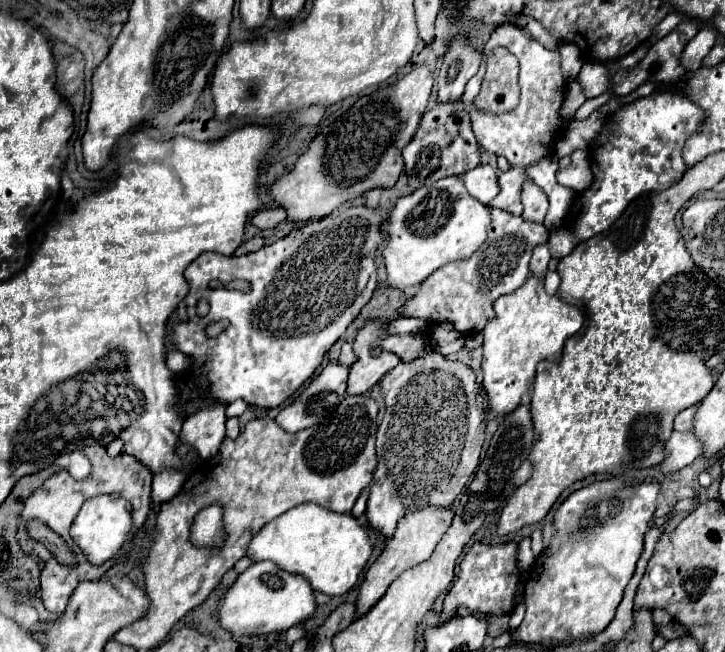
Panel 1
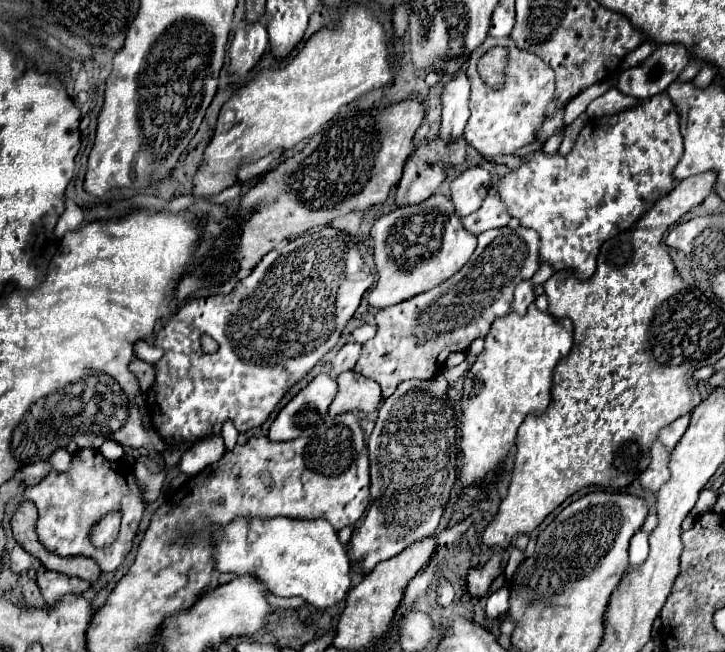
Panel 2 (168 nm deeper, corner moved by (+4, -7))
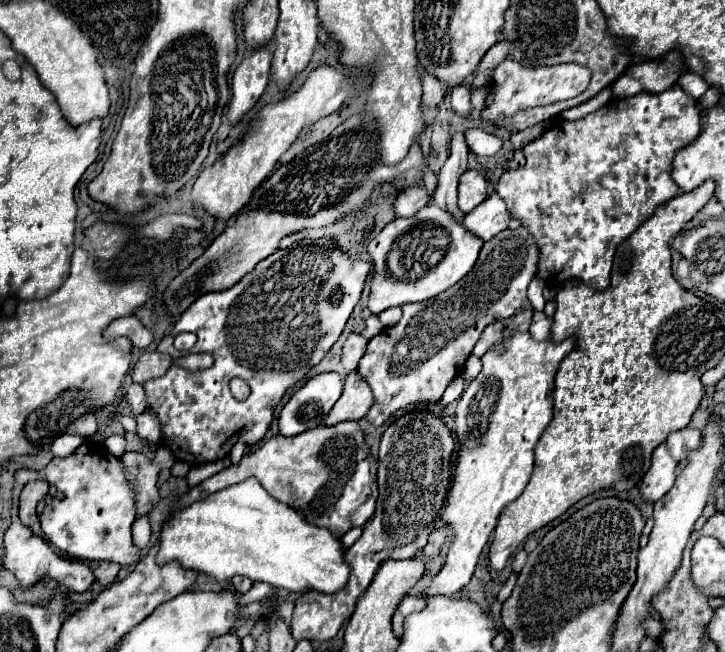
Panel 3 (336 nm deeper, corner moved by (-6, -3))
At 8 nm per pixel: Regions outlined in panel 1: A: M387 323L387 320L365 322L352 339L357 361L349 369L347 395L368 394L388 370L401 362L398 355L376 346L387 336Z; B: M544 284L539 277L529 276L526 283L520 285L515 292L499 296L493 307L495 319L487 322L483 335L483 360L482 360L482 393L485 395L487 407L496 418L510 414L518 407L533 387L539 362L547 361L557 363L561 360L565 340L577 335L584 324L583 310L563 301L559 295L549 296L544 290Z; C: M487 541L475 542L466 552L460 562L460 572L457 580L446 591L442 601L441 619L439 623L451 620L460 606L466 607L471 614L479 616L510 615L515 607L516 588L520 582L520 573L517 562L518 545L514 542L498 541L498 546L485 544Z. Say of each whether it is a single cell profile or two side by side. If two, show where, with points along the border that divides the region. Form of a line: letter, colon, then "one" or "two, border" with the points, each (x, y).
A: one
B: one
C: one

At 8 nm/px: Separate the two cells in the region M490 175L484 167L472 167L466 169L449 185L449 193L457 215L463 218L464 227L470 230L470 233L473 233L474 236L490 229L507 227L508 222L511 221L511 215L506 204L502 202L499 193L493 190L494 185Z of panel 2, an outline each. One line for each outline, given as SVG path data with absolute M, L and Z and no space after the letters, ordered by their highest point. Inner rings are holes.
M484 167L466 169L449 185L449 193L457 215L464 218L482 206L484 198L494 189L492 177Z
M494 190L484 198L478 210L463 218L464 227L474 236L490 229L507 227L509 221L511 221L511 215L508 208L502 202L499 193Z

